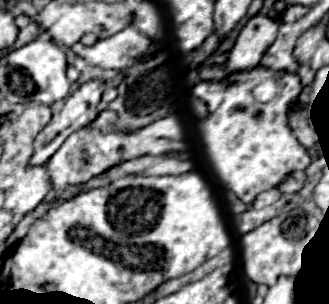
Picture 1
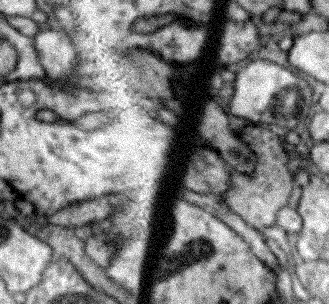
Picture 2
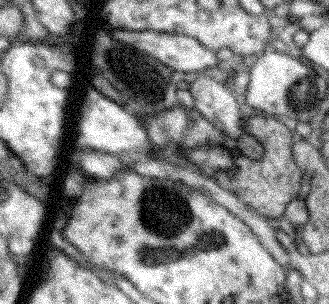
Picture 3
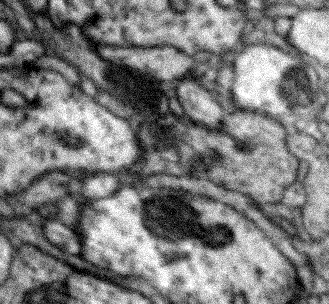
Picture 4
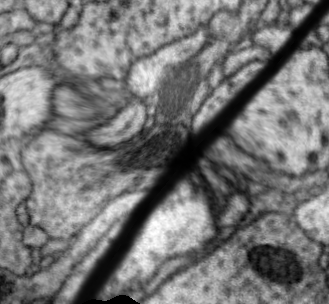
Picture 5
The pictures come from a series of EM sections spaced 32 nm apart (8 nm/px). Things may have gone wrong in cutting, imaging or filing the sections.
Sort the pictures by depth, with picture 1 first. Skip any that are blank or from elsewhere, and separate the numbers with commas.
1, 2, 3, 4, 5

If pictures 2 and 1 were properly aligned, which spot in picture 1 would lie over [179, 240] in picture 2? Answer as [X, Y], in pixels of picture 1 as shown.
[99, 227]

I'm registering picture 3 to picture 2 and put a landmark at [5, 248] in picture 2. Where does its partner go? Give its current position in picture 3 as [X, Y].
[6, 209]

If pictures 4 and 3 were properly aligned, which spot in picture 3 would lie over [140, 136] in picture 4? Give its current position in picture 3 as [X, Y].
[135, 120]

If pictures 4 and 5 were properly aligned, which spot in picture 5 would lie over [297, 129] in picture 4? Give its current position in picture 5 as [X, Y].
[11, 165]

